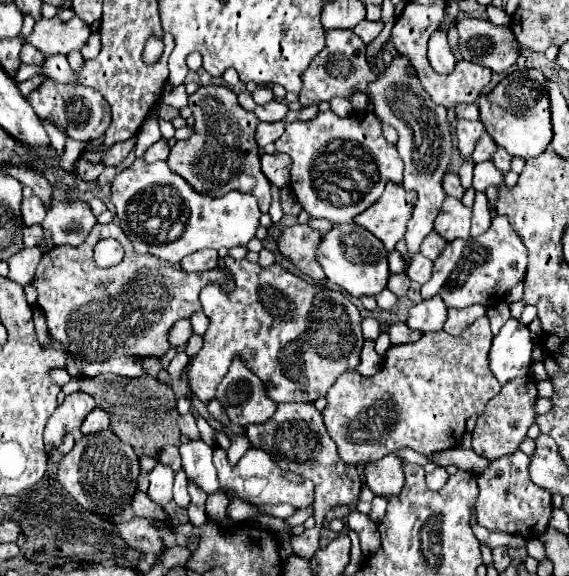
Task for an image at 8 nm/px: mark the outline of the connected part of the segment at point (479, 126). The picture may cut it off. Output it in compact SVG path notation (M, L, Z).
M458 121L456 135L458 135L458 149L464 159L472 159L472 151L478 143L478 139L486 133L484 123L480 121Z

